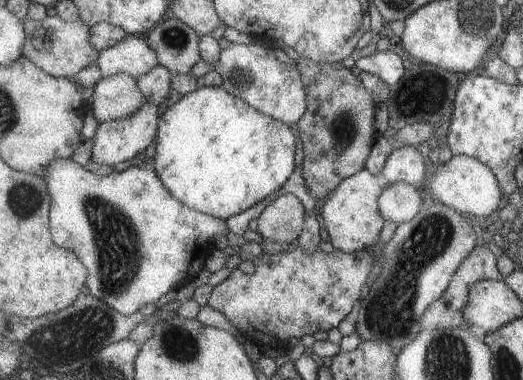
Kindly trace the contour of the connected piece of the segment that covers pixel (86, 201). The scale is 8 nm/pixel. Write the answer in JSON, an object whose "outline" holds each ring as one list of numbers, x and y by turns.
{"outline":[[56,159,48,167,48,191,52,191,52,239,60,247,76,251,84,265,90,269,88,293,124,315,140,311,146,303,156,303,162,295,178,289,198,275,204,255,208,251,208,239,214,233,226,233,226,219,204,215,194,211,163,185,155,171,155,160,144,159,140,165,131,165,120,172,98,177,72,159]]}

